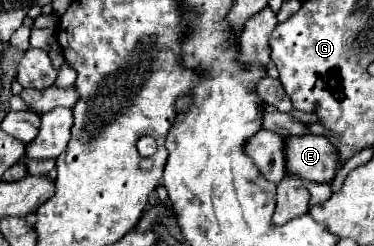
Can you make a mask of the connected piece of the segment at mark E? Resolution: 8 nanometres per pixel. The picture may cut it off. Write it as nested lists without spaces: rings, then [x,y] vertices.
[[[286,136],[286,170],[308,182],[332,182],[336,176],[334,146],[322,136]]]

